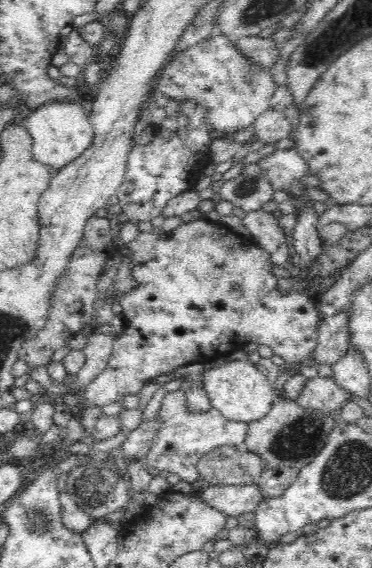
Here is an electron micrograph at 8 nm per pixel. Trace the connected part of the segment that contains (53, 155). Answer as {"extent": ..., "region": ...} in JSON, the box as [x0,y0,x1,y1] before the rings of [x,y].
{"extent":[20,100,94,173],"region":[[[49,100],[23,114],[20,121],[33,139],[34,157],[41,164],[51,167],[54,173],[64,168],[65,164],[71,162],[73,158],[77,158],[93,142],[94,128],[90,123],[88,112],[77,101]]]}

